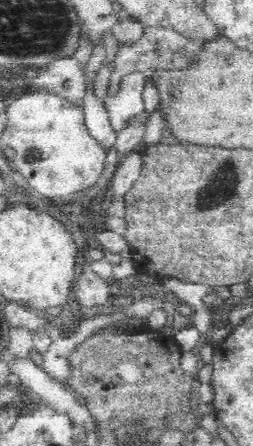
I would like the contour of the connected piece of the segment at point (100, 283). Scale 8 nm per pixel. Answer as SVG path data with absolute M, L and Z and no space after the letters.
M90 260L83 265L82 275L77 279L77 291L74 292L78 304L82 307L96 308L108 301L112 294L106 280L101 279L91 269Z

